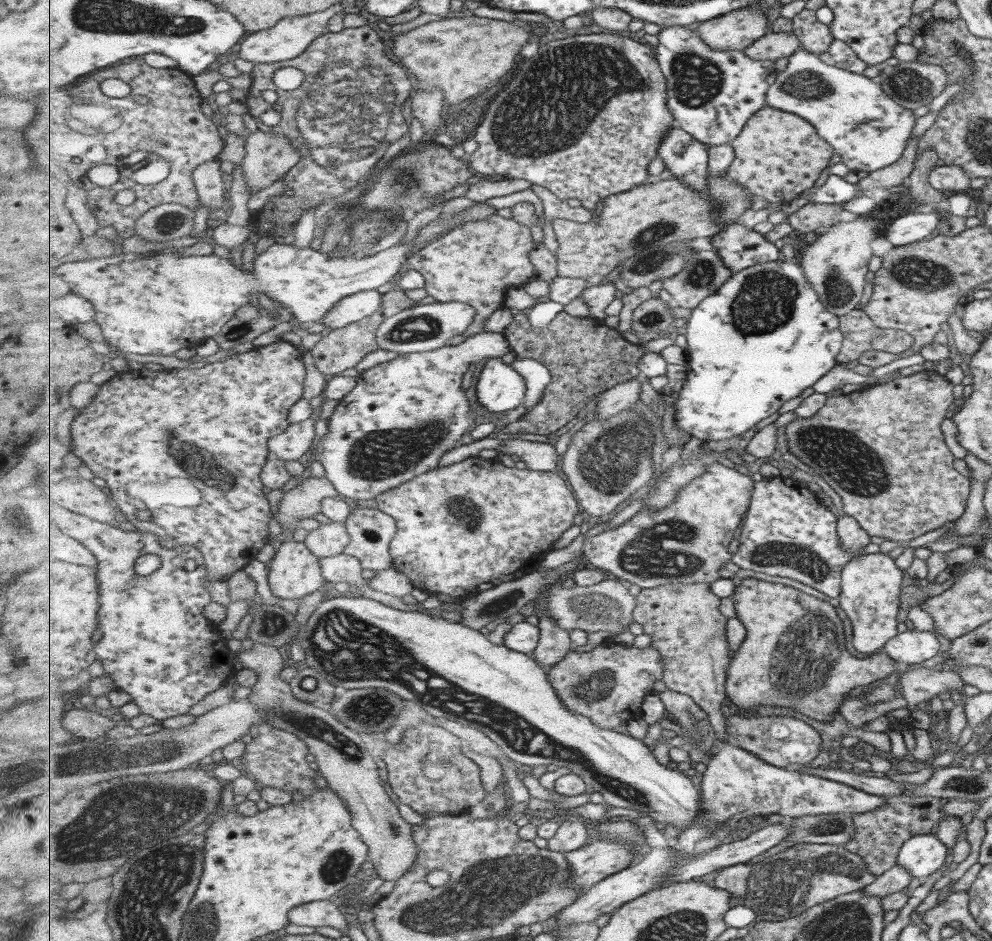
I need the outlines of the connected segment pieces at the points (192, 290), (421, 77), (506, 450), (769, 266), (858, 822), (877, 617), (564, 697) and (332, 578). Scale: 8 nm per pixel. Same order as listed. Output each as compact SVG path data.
M483 201L477 202L477 204L475 204L474 206L458 212L451 218L445 218L441 220L437 219L431 221L430 223L427 223L424 228L420 230L419 234L412 240L412 243L401 244L398 242L388 249L379 251L377 254L371 255L370 257L363 257L362 259L357 259L351 256L328 258L325 253L321 253L318 250L306 247L302 247L301 249L298 247L296 248L294 245L284 245L276 242L274 245L267 247L266 250L261 251L261 253L256 256L253 261L254 273L244 270L241 267L237 267L239 262L234 258L231 261L231 259L221 258L213 254L202 256L182 256L177 255L177 253L173 253L176 250L174 248L164 248L163 250L157 251L155 253L147 252L145 254L138 255L135 255L135 253L118 252L117 254L110 256L109 258L92 258L91 260L71 261L66 259L65 261L57 262L56 265L61 274L60 279L64 279L64 282L69 282L69 284L71 284L72 293L78 293L81 297L89 300L93 304L96 312L95 321L100 325L106 343L110 344L113 347L116 347L120 353L157 354L159 356L171 356L171 354L175 354L175 352L183 350L183 348L195 348L199 344L205 342L207 338L213 338L213 336L219 334L219 332L222 331L222 328L226 326L226 324L229 323L231 319L234 318L235 314L237 314L237 310L243 308L243 306L248 303L247 297L253 296L253 294L261 294L261 292L266 294L269 298L278 301L279 304L283 308L285 308L285 310L291 312L291 314L295 316L295 318L297 318L299 322L302 322L307 326L312 323L320 322L323 317L327 316L328 312L332 310L335 304L341 302L348 296L363 291L378 290L379 287L385 287L386 284L390 282L391 278L393 278L393 276L397 276L397 274L401 272L403 264L405 264L405 262L408 262L408 256L409 254L411 254L411 250L413 250L413 247L411 246L417 246L417 244L421 244L422 242L425 242L425 244L433 243L434 241L437 241L440 236L443 237L446 232L449 233L457 226L461 226L462 224L465 224L467 222L475 222L476 220L486 220L488 216L493 216L495 212L497 212L497 208L493 208L491 204L487 204L487 202Z
M471 15L470 17L440 19L420 25L406 32L392 35L393 54L411 73L411 80L415 80L415 94L421 89L443 89L445 104L458 106L491 87L493 82L507 76L513 68L521 48L531 42L531 34L525 25L515 25L513 21L496 20Z
M506 439L502 441L502 447L497 450L498 456L496 460L499 460L499 456L513 456L516 454L521 461L528 464L528 468L531 470L538 471L553 471L555 466L557 466L557 450L553 444L548 444L545 442L532 442L529 440L521 439Z
M784 261L766 262L746 268L734 275L715 294L707 297L697 308L692 310L690 319L687 320L686 336L689 344L688 382L679 392L678 399L674 402L675 420L678 427L690 435L702 440L729 440L734 436L745 434L753 426L757 426L761 420L775 414L788 400L797 398L801 392L805 392L809 386L813 386L822 376L825 376L833 365L835 356L838 356L839 344L842 344L842 332L837 328L837 318L834 313L825 314L825 308L818 299L817 292L810 287L806 272L802 265Z
M901 791L896 795L882 796L884 803L873 812L850 814L854 833L843 844L850 852L859 855L867 870L877 876L889 870L896 861L899 847L916 834L930 834L933 824L941 817L943 801L932 796L912 795Z
M865 554L843 566L838 608L845 613L851 623L851 644L857 652L872 655L897 634L895 625L899 610L901 579L902 573L887 554Z
M651 644L642 649L636 647L626 647L625 645L598 646L588 652L579 652L579 650L575 650L574 646L573 650L569 651L563 657L563 660L559 662L559 664L555 664L553 668L550 668L549 675L551 676L551 684L554 685L559 698L562 700L564 706L566 706L569 710L572 710L577 714L582 714L583 716L591 717L591 720L594 720L594 723L601 728L620 730L623 729L627 720L631 720L631 718L633 718L633 720L637 720L637 718L641 718L641 716L643 716L643 710L641 710L641 706L643 706L645 696L649 696L651 693L656 692L654 690L654 684L657 682L657 680L663 680L663 676L665 676L665 670L667 670L667 663L665 663L665 660L662 660L661 653Z
M343 552L341 555L325 557L320 559L322 574L329 583L344 582L349 586L355 585L355 589L361 592L363 598L377 600L385 606L405 610L405 612L427 612L422 609L420 604L404 604L400 598L385 593L374 591L366 580L363 579L363 568L359 558L347 555Z

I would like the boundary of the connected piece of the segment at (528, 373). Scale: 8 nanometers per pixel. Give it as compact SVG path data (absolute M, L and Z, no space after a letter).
M515 358L511 365L526 380L528 389L524 394L523 403L528 411L533 410L541 402L547 386L551 384L551 372L547 366L543 366L541 362L533 359Z

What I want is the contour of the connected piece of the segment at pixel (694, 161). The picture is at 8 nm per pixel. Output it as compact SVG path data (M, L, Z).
M677 126L662 140L658 156L667 170L689 185L689 189L699 193L709 189L710 144L699 142Z

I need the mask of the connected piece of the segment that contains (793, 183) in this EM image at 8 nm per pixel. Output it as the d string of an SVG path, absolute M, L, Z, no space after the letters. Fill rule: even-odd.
M768 105L761 108L759 113L749 120L742 135L732 143L737 158L733 161L729 173L732 180L737 180L739 185L749 189L751 194L764 198L769 203L791 202L796 200L801 194L809 191L819 173L829 162L829 158L834 154L831 145L827 141L821 140L818 132L815 132L813 125L809 124L801 116L793 113L777 110Z

